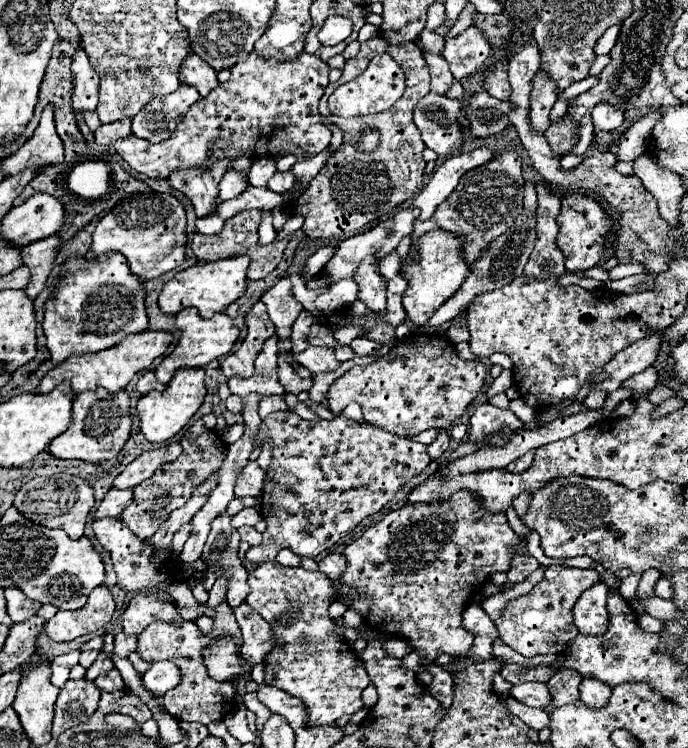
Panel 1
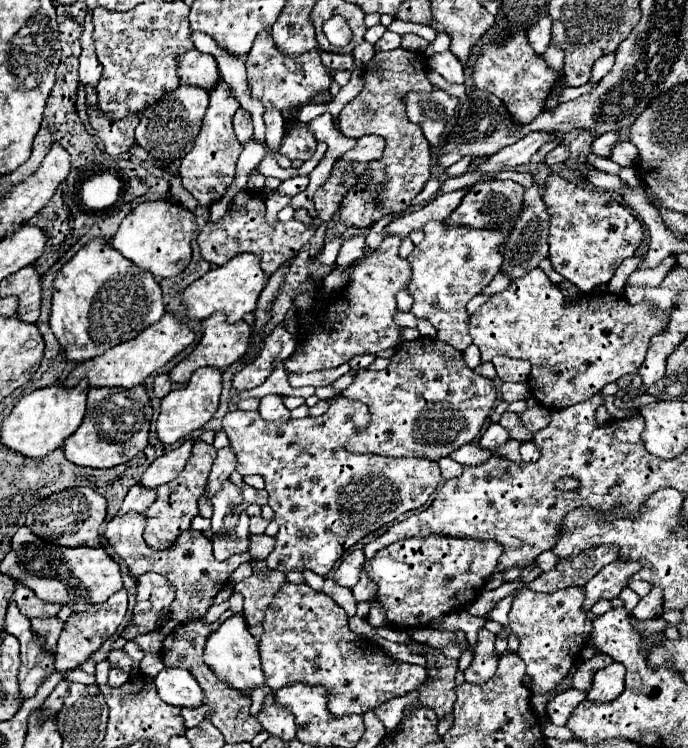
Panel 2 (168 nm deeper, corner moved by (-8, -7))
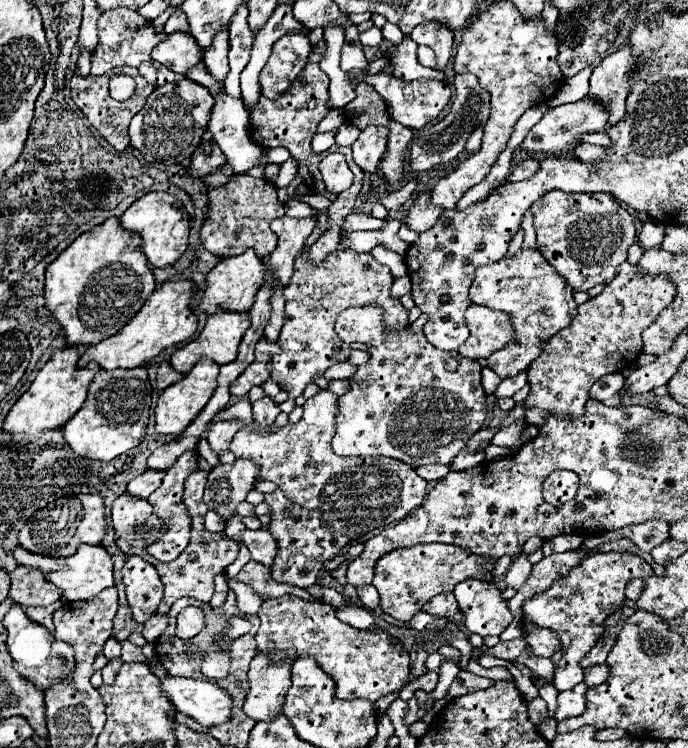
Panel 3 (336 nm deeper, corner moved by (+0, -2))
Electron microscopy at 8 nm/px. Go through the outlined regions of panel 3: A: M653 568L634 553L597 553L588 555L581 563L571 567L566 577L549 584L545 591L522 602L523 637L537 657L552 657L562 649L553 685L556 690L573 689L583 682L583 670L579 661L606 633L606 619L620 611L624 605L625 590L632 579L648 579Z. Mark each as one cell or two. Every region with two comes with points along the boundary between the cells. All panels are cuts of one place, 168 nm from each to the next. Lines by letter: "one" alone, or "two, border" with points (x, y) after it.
A: two, border (524, 625), (530, 623), (543, 628), (549, 628), (557, 636), (561, 647)

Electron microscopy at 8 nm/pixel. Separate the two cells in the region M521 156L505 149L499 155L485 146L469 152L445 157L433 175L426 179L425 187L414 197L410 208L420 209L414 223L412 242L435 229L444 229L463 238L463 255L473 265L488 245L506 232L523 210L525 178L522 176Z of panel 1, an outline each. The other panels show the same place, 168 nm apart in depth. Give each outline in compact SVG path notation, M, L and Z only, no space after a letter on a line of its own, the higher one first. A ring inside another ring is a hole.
M482 145L469 152L459 152L445 157L445 161L426 179L425 187L409 205L410 208L420 209L418 220L426 221L432 217L433 211L448 199L464 174L489 163L493 157L493 151Z
M505 149L501 154L495 154L495 157L489 163L464 174L448 199L440 203L436 211L433 211L432 217L429 217L426 221L415 221L413 233L411 233L412 242L417 241L424 233L435 229L444 229L444 231L456 233L456 235L463 238L464 260L470 266L473 265L476 258L480 257L496 237L509 229L513 221L516 220L517 214L524 209L522 199L524 198L525 178L522 176L522 171L521 156L515 153L514 150Z

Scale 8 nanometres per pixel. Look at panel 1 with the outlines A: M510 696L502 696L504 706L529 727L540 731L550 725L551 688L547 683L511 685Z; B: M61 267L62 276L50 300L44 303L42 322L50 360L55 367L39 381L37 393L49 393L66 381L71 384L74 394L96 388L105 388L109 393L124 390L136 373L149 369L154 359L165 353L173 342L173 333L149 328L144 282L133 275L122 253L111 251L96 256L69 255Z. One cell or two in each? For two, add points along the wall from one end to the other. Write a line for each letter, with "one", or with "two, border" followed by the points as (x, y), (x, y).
A: two, border (510, 696), (529, 706), (547, 710)
B: two, border (148, 328), (127, 334), (108, 348), (93, 352), (73, 353), (62, 362), (54, 365)

